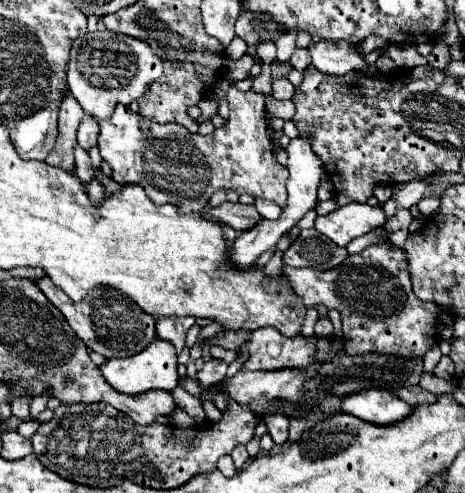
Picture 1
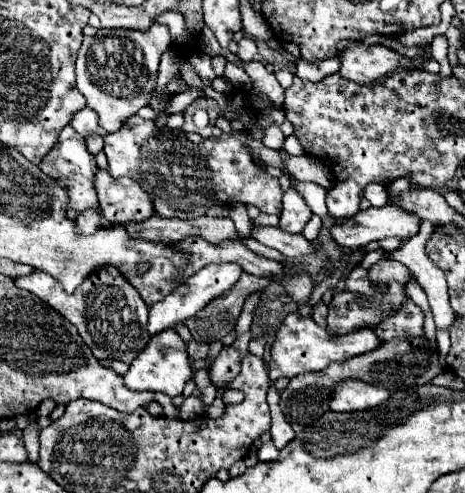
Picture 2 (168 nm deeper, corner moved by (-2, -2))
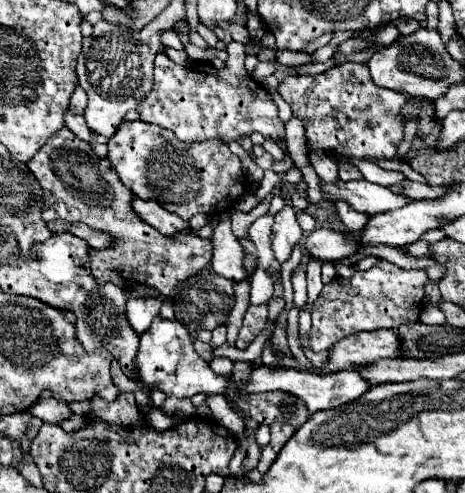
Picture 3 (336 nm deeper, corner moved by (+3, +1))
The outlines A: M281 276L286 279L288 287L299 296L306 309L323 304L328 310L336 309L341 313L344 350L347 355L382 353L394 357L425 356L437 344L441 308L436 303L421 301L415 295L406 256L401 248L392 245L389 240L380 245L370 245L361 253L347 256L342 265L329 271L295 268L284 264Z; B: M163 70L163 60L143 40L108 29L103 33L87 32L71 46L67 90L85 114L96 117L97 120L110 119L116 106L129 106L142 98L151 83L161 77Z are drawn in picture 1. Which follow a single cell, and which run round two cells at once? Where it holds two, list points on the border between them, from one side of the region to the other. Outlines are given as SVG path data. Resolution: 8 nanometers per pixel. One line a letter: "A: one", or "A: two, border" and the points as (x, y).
A: one
B: one

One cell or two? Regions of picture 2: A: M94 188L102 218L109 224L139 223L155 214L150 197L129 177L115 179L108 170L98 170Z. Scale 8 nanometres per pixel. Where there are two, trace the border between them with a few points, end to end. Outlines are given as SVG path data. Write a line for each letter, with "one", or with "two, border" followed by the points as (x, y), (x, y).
A: one

